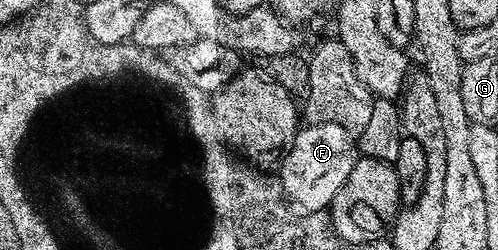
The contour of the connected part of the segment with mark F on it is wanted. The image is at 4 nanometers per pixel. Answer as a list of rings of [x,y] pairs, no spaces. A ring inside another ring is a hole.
[[[312,123],[307,126],[299,128],[294,145],[298,149],[298,168],[294,171],[294,177],[291,179],[289,176],[292,171],[291,167],[281,162],[279,164],[281,179],[278,187],[284,193],[290,188],[300,206],[310,209],[311,212],[320,213],[328,209],[334,201],[334,195],[346,182],[358,155],[354,150],[353,136],[342,125]]]

